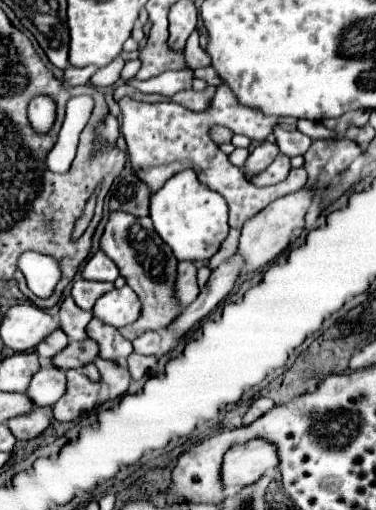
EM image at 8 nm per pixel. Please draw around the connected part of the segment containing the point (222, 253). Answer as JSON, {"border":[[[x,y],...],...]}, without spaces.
{"border":[[[230,229],[228,237],[223,241],[218,252],[213,255],[208,261],[208,267],[211,270],[216,269],[223,261],[228,259],[236,253],[238,241],[240,237],[240,230]]]}

